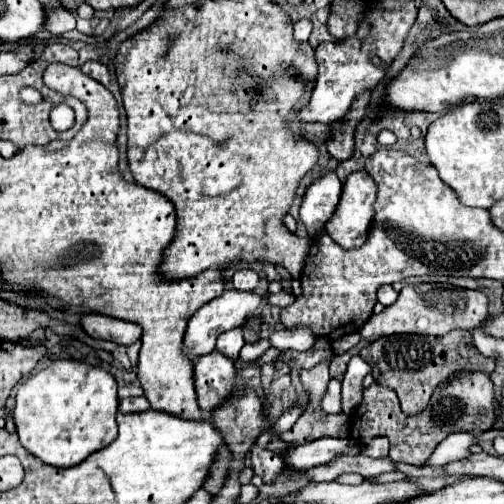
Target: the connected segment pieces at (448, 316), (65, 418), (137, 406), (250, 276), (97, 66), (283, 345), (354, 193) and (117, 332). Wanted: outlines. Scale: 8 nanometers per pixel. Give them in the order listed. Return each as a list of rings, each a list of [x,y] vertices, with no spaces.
[[[406,285],[396,303],[386,307],[380,315],[372,315],[360,329],[360,335],[374,341],[382,335],[396,333],[418,333],[418,335],[446,335],[452,329],[472,331],[480,327],[488,317],[488,299],[482,291],[472,289],[430,289],[420,291],[414,285]]]
[[[74,359],[50,363],[18,385],[14,421],[22,447],[54,467],[82,463],[88,455],[116,439],[116,389],[114,377],[100,367]]]
[[[128,397],[120,401],[120,411],[122,413],[140,413],[150,409],[150,403],[146,397]]]
[[[238,269],[232,277],[232,283],[238,291],[252,291],[258,285],[258,273],[252,269]]]
[[[86,61],[84,65],[82,65],[82,71],[86,73],[86,75],[90,75],[92,79],[96,79],[98,83],[102,83],[102,85],[110,85],[110,73],[108,73],[108,69],[102,65],[102,63],[98,63],[98,61]]]
[[[294,327],[294,329],[284,329],[284,331],[274,331],[270,335],[272,347],[280,351],[310,351],[314,343],[318,341],[318,335],[312,329],[306,327]]]
[[[354,171],[346,177],[338,207],[324,225],[324,231],[334,243],[344,249],[362,247],[372,219],[376,191],[376,183],[366,175],[366,171]]]
[[[84,315],[82,327],[94,339],[106,339],[124,347],[136,343],[142,337],[142,327],[104,315]]]

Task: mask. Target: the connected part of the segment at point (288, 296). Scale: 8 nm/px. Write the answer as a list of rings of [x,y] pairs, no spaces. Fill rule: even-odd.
[[[280,291],[280,293],[269,294],[268,296],[268,303],[278,305],[280,308],[284,308],[286,305],[294,303],[294,301],[296,301],[296,295],[292,291]]]

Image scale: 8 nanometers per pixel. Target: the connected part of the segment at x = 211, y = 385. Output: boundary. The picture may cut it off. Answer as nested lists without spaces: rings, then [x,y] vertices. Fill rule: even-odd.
[[[212,351],[210,355],[194,359],[194,387],[200,409],[210,413],[228,399],[234,389],[244,389],[246,385],[238,385],[232,359]]]

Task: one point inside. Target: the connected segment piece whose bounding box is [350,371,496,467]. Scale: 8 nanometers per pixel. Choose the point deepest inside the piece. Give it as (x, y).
(466, 403)

